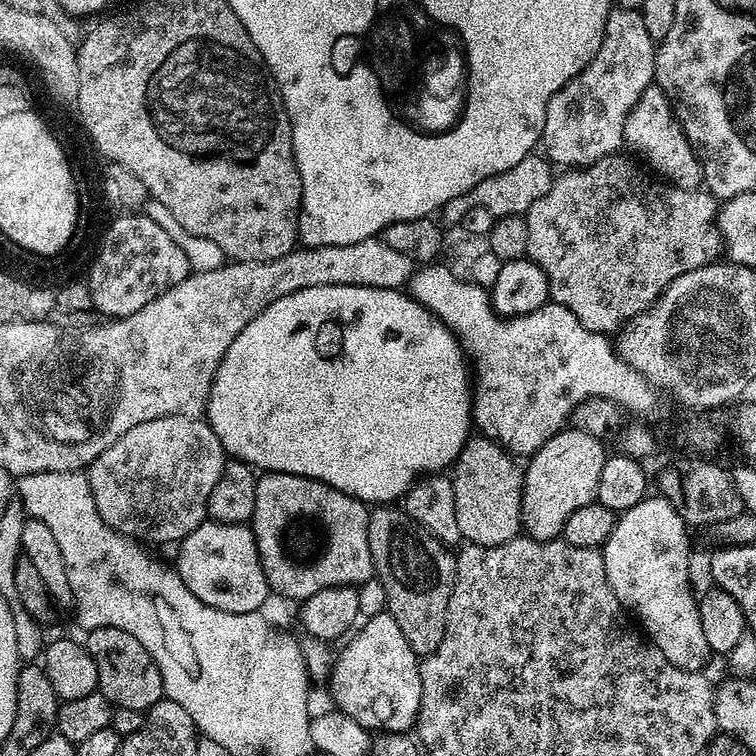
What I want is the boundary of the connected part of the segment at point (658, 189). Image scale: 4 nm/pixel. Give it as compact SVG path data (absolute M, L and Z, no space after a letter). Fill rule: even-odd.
M617 154L602 158L593 164L587 164L584 168L570 168L561 171L553 179L550 190L546 190L546 194L542 194L542 198L538 198L538 202L534 206L530 206L530 210L526 213L528 229L530 230L527 259L533 260L542 270L542 274L546 274L551 303L566 306L566 310L570 310L570 314L574 314L574 318L578 318L578 322L582 322L582 326L586 326L586 330L605 334L615 333L623 328L628 321L633 320L635 316L645 312L664 293L666 286L670 286L670 282L674 282L674 278L678 278L690 270L698 270L702 266L713 263L719 257L716 255L721 255L722 252L722 237L720 229L716 226L716 213L718 211L716 197L707 190L676 188L663 179L649 174L635 159L632 160L627 160L624 154Z

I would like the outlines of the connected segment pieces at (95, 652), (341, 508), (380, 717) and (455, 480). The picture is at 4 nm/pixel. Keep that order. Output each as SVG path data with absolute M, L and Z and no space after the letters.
M114 626L93 628L87 633L86 647L90 658L94 658L94 666L98 666L98 691L115 707L125 707L147 713L160 700L165 699L164 679L160 667L150 658L150 650L134 638L134 634L126 634L126 630L118 630Z
M264 472L256 481L250 527L269 589L288 600L303 602L318 594L318 590L359 586L373 579L372 555L368 545L368 513L363 500L355 500L328 484L298 474Z
M385 610L377 616L367 617L355 629L354 635L348 642L349 644L341 650L340 656L338 652L330 669L332 700L336 703L333 705L350 718L354 718L354 722L358 722L373 733L407 733L415 725L416 716L420 712L422 678L420 677L420 660L410 646L410 642L406 642L406 634L402 634L398 622L394 622L392 615Z
M476 434L464 443L456 463L450 469L450 479L454 486L459 532L467 543L501 545L519 535L523 525L520 511L524 474L521 465L515 463L519 464L512 453L487 436Z

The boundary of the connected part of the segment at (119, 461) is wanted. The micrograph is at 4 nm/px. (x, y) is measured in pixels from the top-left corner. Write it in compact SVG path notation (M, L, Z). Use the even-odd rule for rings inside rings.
M163 416L150 422L138 422L134 430L126 430L114 446L102 450L98 458L86 469L90 490L94 494L94 506L115 532L121 532L137 542L149 540L152 544L172 544L184 540L190 530L209 519L208 499L214 482L222 474L226 453L218 442L218 434L207 419L194 416Z

